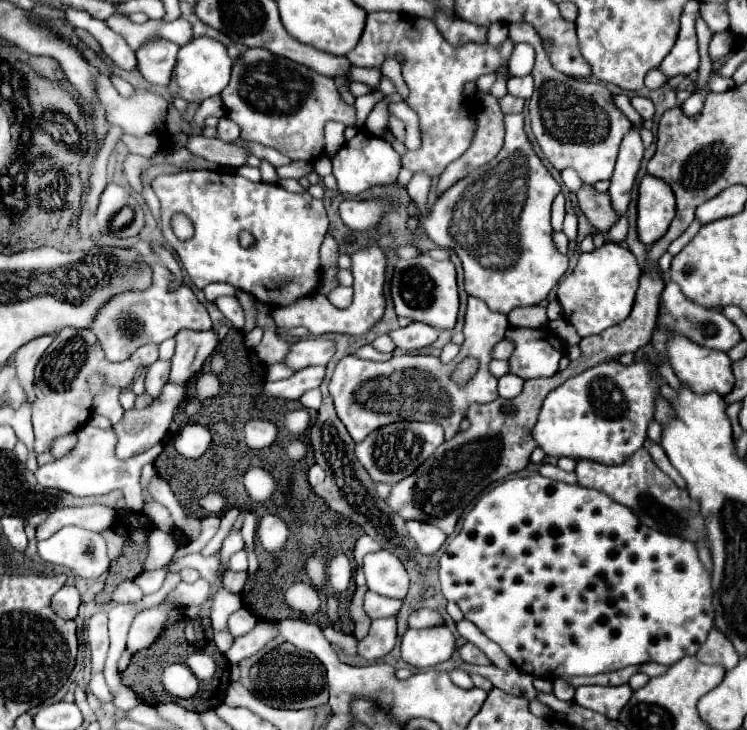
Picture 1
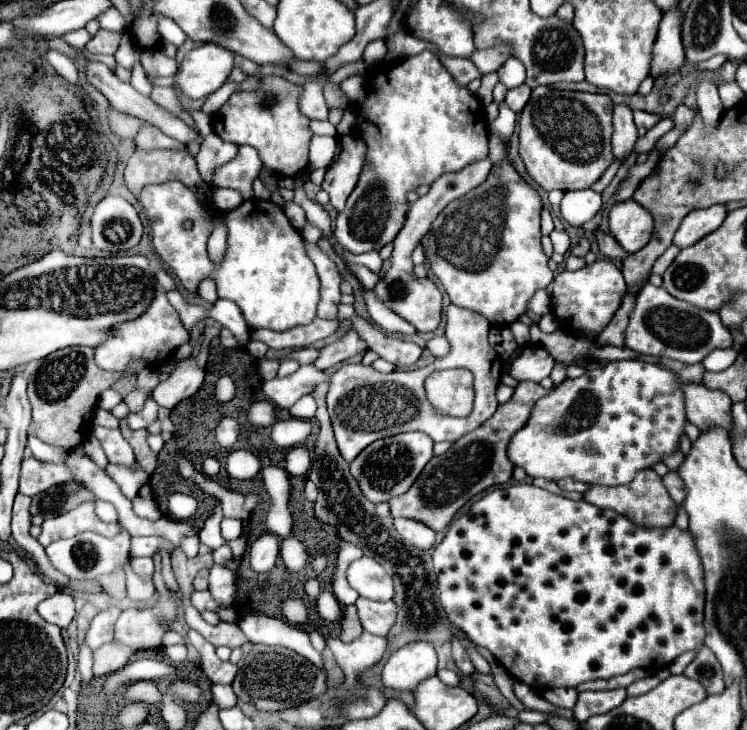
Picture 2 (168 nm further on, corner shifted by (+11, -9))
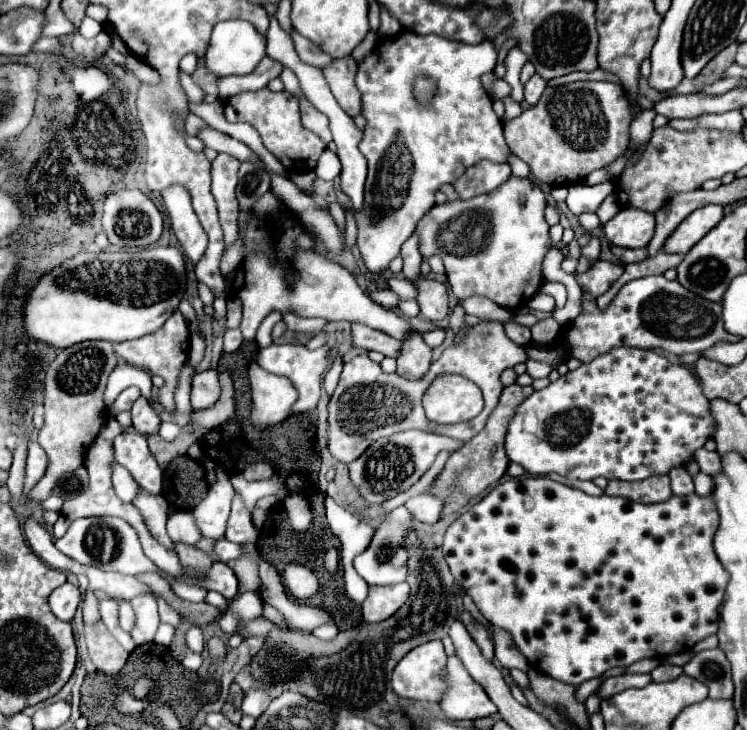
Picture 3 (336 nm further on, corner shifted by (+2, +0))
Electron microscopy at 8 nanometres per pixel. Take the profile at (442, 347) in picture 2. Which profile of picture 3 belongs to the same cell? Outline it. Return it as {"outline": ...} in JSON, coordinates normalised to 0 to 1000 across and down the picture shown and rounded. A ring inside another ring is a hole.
{"outline":[[[584,449],[584,452],[578,452],[578,455],[570,455],[570,458],[565,458],[568,468],[570,468],[576,477],[584,477],[584,474],[589,474],[589,471],[594,468],[594,460],[597,460],[597,452],[592,452],[592,449]]]}

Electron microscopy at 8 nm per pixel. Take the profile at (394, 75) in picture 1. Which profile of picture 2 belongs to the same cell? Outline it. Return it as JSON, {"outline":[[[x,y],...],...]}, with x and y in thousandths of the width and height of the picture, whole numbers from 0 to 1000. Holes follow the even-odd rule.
{"outline":[[[513,53],[494,56],[494,62],[489,64],[489,73],[486,73],[486,84],[494,89],[510,89],[515,81],[515,73],[518,73],[518,62]]]}

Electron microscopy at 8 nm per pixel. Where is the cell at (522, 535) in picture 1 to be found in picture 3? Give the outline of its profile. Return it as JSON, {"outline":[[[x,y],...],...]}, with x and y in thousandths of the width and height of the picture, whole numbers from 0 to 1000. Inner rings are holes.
{"outline":[[[696,652],[675,663],[667,663],[653,679],[618,701],[597,726],[594,734],[594,767],[602,775],[602,784],[610,800],[635,822],[645,844],[664,860],[677,863],[693,890],[704,899],[707,910],[726,923],[734,923],[742,932],[774,940],[790,929],[806,926],[817,915],[838,915],[862,901],[885,901],[900,893],[916,893],[945,871],[959,868],[961,863],[961,830],[975,800],[975,786],[967,778],[961,762],[953,751],[953,737],[961,723],[961,701],[950,682],[924,677],[921,682],[900,679],[900,685],[884,690],[851,690],[838,682],[819,679],[790,679],[779,671],[768,671],[750,660],[742,660],[731,652]]]}

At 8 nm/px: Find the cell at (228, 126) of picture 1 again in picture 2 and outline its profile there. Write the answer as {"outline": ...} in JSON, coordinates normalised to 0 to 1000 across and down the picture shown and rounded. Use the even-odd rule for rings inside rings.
{"outline":[[[280,182],[274,188],[274,193],[269,196],[269,207],[266,212],[261,215],[264,218],[264,226],[266,226],[266,240],[269,245],[280,253],[280,256],[290,256],[285,251],[285,237],[290,229],[307,223],[315,212],[317,212],[320,201],[315,196],[304,196],[304,193],[296,193],[288,182]]]}

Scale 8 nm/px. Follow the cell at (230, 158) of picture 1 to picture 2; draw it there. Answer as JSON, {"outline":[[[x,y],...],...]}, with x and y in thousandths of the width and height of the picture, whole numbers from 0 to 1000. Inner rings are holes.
{"outline":[[[323,199],[320,212],[312,221],[307,221],[307,226],[290,232],[288,251],[293,256],[320,262],[325,275],[339,273],[339,248],[347,242],[349,229],[352,226],[344,207],[333,199]]]}

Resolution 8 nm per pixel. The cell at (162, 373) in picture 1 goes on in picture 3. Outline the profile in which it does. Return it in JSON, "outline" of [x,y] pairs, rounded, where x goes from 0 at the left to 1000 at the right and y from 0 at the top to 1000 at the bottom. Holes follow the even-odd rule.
{"outline":[[[187,542],[179,556],[177,556],[177,584],[182,586],[182,592],[187,595],[203,595],[203,592],[212,592],[212,584],[214,584],[214,573],[212,567],[206,564],[206,559],[201,556],[201,551]]]}

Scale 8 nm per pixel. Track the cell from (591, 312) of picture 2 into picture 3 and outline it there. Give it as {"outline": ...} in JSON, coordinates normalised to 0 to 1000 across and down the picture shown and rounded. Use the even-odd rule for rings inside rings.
{"outline":[[[801,356],[784,373],[771,375],[771,386],[793,408],[801,408],[833,378],[833,373],[835,373],[835,367],[830,362],[822,362],[814,356]]]}

